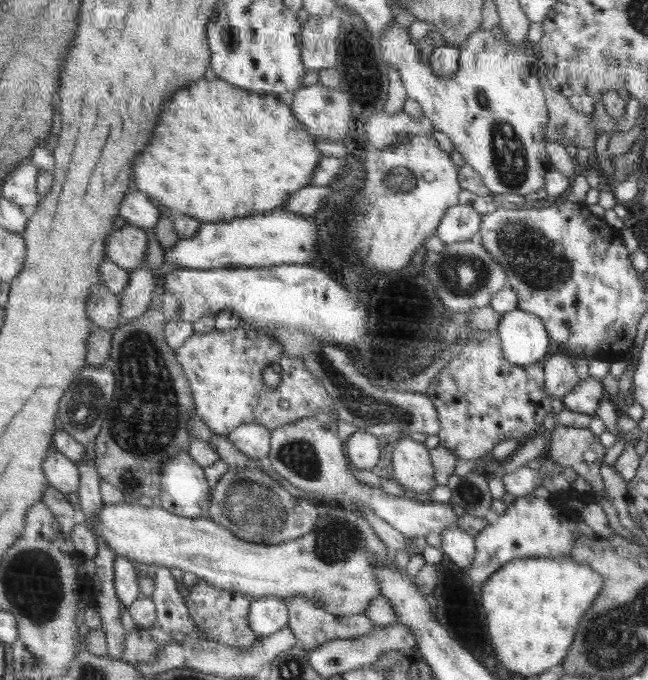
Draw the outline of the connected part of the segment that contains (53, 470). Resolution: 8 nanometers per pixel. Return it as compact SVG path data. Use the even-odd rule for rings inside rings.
M54 451L44 462L45 476L49 486L65 495L80 490L80 469L65 453Z

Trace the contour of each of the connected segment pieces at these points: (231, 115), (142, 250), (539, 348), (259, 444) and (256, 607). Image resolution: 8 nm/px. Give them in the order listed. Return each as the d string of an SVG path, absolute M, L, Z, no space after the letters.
M222 79L198 80L198 84L190 84L190 88L178 92L178 96L174 96L174 100L170 100L170 104L166 104L166 108L162 110L162 120L158 122L158 128L154 128L154 140L150 142L150 148L142 156L138 156L138 162L134 162L134 188L138 188L140 192L144 191L167 213L186 214L202 223L224 222L281 210L294 192L312 184L314 170L319 166L318 158L322 158L322 152L318 152L318 148L314 146L316 139L317 137L305 128L305 124L297 119L290 105L280 101L276 95L250 92Z
M126 224L108 236L107 258L126 270L142 268L146 262L148 235L134 225Z
M516 309L501 320L497 333L502 340L506 360L512 365L526 366L540 362L550 344L548 329L541 317Z
M256 423L242 424L226 436L229 442L240 452L252 459L268 456L272 444L272 432Z
M274 595L254 600L249 624L262 637L281 631L289 624L289 605L283 597Z

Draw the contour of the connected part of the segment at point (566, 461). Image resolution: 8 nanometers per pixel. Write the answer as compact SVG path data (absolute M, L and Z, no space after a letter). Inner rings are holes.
M561 426L548 433L550 440L550 448L547 457L554 460L562 467L573 468L578 475L585 478L585 481L592 487L593 494L605 493L604 483L600 476L600 466L602 464L602 456L604 456L604 448L600 444L599 439L588 428L575 426Z

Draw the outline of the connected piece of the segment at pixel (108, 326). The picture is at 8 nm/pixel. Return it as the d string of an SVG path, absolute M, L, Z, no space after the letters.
M103 284L94 287L88 298L88 313L95 325L114 333L121 321L119 296L112 294Z

